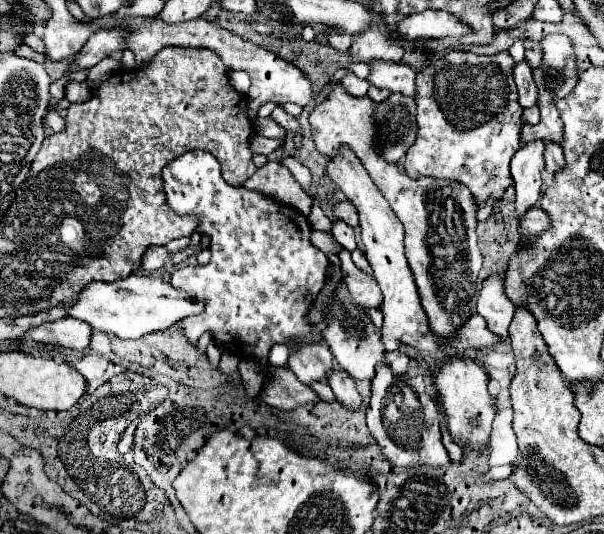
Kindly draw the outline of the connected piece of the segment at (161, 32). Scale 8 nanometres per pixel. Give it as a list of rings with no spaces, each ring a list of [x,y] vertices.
[[[128,17],[116,25],[128,25],[132,29],[130,39],[128,39],[128,49],[132,49],[136,53],[136,67],[148,65],[154,59],[154,55],[158,51],[162,51],[164,47],[184,47],[184,49],[210,49],[224,61],[224,65],[230,71],[234,71],[234,69],[248,71],[251,78],[251,88],[247,94],[250,99],[247,103],[250,121],[256,119],[258,109],[268,101],[272,101],[272,103],[292,101],[296,105],[306,105],[312,97],[310,81],[292,63],[280,59],[272,51],[266,51],[266,49],[262,49],[250,41],[244,41],[242,37],[206,21],[206,19],[192,19],[192,21],[168,25],[168,23],[160,23],[160,21],[146,19],[146,17]]]

